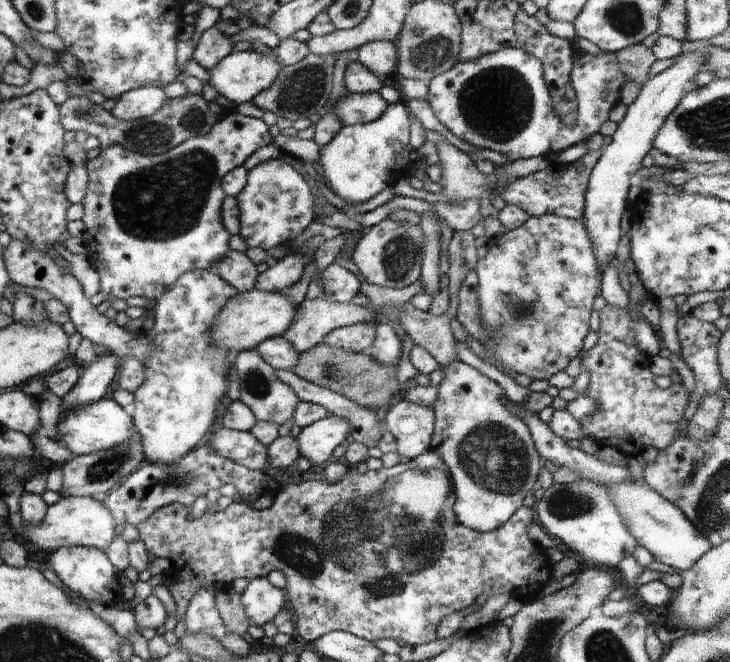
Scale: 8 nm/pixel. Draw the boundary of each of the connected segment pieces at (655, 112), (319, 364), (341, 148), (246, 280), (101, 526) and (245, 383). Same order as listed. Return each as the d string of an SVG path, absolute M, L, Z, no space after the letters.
M710 49L687 54L681 53L676 57L676 63L670 68L650 78L640 88L637 98L627 106L626 114L619 122L610 144L602 148L602 156L589 176L582 220L588 236L592 238L591 246L594 246L596 250L597 264L600 264L602 271L608 266L612 256L616 255L618 242L622 238L620 220L627 208L628 190L636 182L636 172L642 167L644 157L654 152L653 142L660 127L679 105L680 100L686 94L684 85L686 82L695 80L699 67L705 62L705 58L708 58L709 53Z
M320 343L310 350L301 353L301 360L296 363L291 371L304 380L317 383L324 388L332 390L352 400L354 404L360 404L364 408L372 408L377 411L382 406L390 406L390 400L394 398L400 389L400 383L396 379L398 366L384 366L376 362L367 352L352 352L339 348L332 348Z
M407 102L390 103L378 120L343 126L328 144L320 147L319 171L337 197L347 204L362 204L384 188L394 187L404 174L416 170L410 144L409 114Z
M230 249L210 270L233 286L237 292L244 292L256 286L256 278L259 275L256 266L244 251Z
M61 496L58 502L48 505L45 517L37 525L24 525L22 530L22 537L24 539L19 537L19 534L17 534L17 538L22 542L28 540L29 545L33 547L32 549L45 550L48 554L58 551L64 546L94 547L106 551L115 542L115 526L116 524L110 510L102 502L92 497Z
M244 350L232 361L236 366L236 377L240 385L240 400L250 407L257 421L268 421L274 424L287 423L293 420L296 406L301 401L290 386L286 386L278 376L276 370L258 354L257 350Z

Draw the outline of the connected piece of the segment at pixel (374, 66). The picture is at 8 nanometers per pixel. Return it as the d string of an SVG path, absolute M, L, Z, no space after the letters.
M388 40L368 42L358 48L358 61L378 78L393 78L397 71L396 43Z

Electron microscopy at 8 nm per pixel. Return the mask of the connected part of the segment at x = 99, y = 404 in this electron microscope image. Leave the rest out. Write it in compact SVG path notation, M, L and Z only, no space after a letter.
M114 399L97 400L78 408L78 412L70 412L66 416L60 416L58 421L58 438L66 444L75 455L94 454L100 450L113 450L118 446L128 444L128 440L136 434L134 418L130 409L116 404Z

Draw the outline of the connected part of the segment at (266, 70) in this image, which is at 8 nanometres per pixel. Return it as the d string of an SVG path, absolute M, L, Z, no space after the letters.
M255 51L231 52L225 56L214 66L208 70L210 73L210 84L219 94L227 100L232 100L236 104L246 104L250 102L258 92L262 92L268 88L273 80L276 80L282 65L276 59L276 51L272 54L261 54Z

